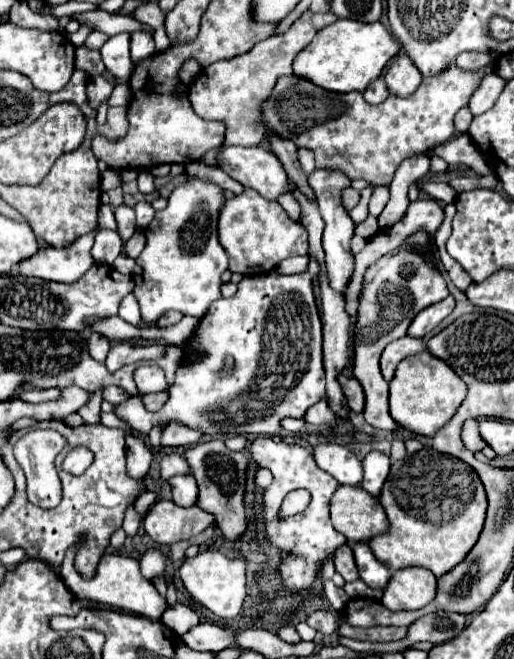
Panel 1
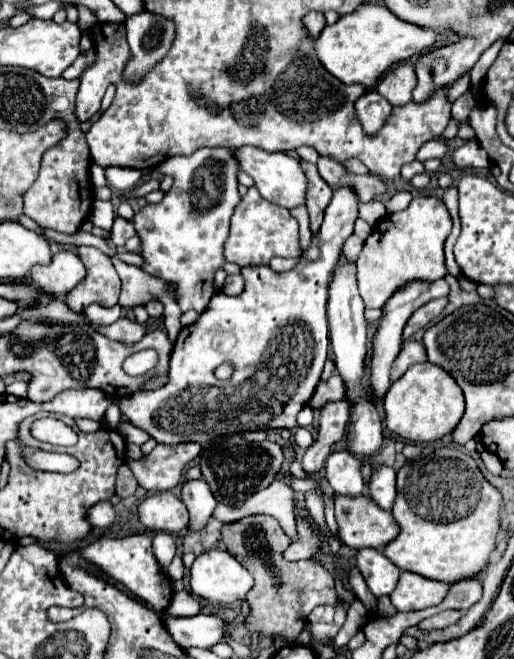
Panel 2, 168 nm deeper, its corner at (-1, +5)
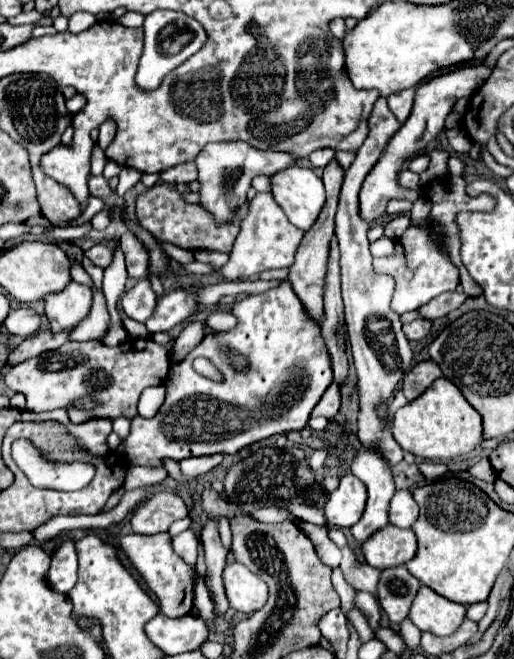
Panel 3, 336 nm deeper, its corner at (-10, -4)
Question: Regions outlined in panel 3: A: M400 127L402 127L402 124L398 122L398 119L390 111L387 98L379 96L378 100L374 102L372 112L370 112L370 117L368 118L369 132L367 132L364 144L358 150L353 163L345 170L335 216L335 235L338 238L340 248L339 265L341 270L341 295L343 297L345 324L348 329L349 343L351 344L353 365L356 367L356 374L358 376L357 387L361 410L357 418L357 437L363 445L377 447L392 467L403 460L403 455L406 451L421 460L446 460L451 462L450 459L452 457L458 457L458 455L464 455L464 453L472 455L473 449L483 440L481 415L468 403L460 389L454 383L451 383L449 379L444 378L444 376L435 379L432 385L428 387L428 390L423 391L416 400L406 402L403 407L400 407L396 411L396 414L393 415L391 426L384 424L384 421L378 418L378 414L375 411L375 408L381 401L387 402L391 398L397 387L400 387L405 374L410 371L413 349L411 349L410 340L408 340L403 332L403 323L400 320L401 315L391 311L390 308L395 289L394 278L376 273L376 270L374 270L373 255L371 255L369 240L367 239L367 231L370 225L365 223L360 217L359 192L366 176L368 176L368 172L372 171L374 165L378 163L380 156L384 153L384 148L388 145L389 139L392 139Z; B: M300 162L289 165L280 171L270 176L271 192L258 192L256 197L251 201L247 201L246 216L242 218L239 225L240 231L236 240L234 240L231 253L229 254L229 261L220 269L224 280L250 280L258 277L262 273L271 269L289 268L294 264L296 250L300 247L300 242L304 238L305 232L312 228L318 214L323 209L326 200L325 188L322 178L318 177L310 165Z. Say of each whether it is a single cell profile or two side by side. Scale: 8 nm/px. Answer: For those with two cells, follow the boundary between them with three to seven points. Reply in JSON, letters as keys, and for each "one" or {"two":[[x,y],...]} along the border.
{"A":{"two":[[391,426],[390,432],[393,439],[405,451]]},"B":{"two":[[271,192],[272,198],[285,216],[304,232]]}}

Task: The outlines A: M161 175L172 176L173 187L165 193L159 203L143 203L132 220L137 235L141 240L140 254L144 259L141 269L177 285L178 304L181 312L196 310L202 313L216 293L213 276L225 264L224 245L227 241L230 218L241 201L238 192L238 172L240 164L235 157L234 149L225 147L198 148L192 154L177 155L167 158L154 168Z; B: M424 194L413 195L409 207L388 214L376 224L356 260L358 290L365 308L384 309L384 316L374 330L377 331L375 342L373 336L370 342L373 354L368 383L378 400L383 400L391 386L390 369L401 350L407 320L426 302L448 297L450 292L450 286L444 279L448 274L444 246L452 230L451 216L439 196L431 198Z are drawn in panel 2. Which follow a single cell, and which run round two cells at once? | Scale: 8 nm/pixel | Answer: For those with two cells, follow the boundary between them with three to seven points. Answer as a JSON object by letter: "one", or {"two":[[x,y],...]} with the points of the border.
{"A":"one","B":{"two":[[443,279],[439,278],[431,282],[410,281],[384,304],[384,308]]}}

